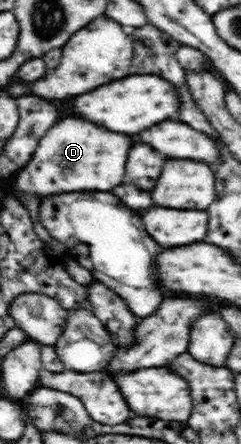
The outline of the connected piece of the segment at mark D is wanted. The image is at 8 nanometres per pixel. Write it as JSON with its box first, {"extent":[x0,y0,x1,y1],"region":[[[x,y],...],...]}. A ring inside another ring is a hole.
{"extent":[16,117,132,199],"region":[[[68,117],[54,125],[39,139],[30,161],[17,173],[16,185],[39,199],[56,196],[57,192],[110,191],[124,181],[124,165],[132,137],[112,133],[86,119]]]}

